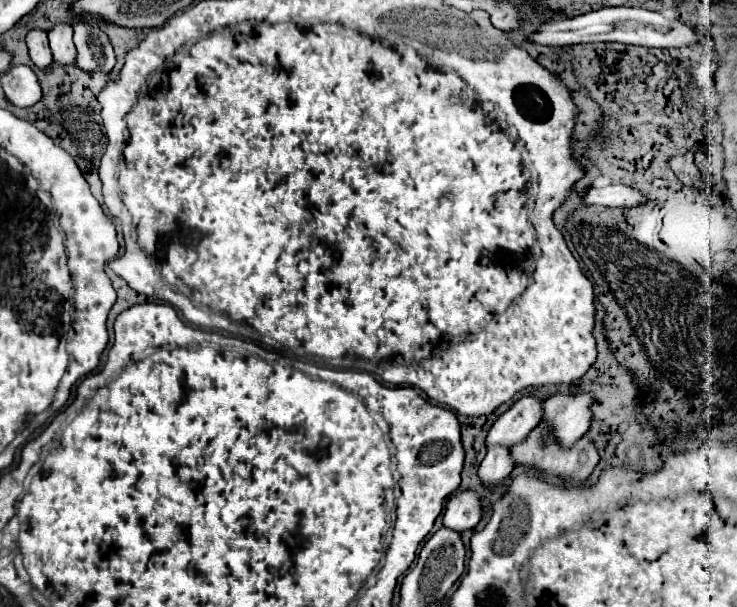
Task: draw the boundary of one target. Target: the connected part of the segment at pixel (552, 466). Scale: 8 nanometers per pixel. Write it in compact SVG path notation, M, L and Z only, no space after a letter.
M536 426L522 442L512 446L512 456L516 464L524 464L524 466L534 466L534 468L542 468L546 472L558 474L558 476L568 476L572 480L586 480L590 476L590 472L594 470L594 466L598 464L598 452L594 442L588 436L582 436L580 440L576 440L570 448L562 448L560 442L556 440L556 436L550 432L550 426Z

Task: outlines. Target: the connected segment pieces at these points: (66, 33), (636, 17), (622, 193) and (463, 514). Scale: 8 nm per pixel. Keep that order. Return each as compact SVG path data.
M56 24L48 32L50 48L52 48L56 64L64 64L64 66L74 64L76 48L74 48L74 42L72 42L72 34L74 34L74 30L72 30L70 24Z
M602 8L570 20L544 24L532 36L532 42L548 44L548 46L556 46L556 44L566 46L566 44L582 44L582 42L624 42L624 44L640 44L645 47L679 48L690 46L700 38L702 36L696 34L690 26L674 18L664 18L660 12L652 12L644 8Z
M610 184L606 188L590 188L584 196L584 202L606 208L638 208L646 206L650 200L642 190L624 184Z
M462 490L448 498L446 512L444 512L444 526L464 532L474 528L482 518L482 502L480 494L474 490Z

